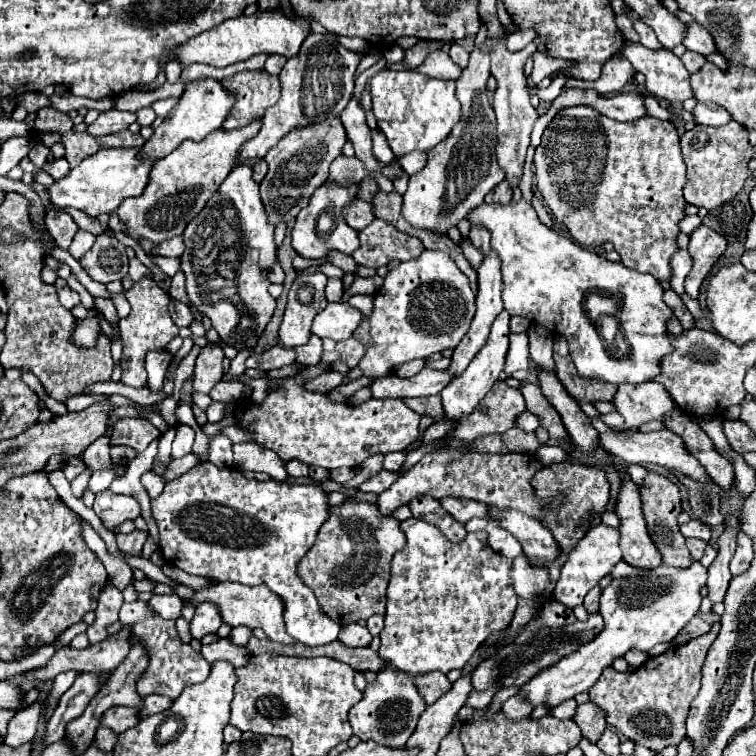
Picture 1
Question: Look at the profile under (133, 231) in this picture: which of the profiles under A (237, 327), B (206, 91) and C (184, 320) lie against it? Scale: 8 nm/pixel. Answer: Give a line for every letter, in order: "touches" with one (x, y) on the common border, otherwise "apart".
A: touches (209, 198)
B: touches (185, 140)
C: apart

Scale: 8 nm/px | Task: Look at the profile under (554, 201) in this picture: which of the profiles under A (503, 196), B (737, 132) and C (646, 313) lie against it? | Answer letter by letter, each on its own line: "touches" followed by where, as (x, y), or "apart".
A: apart
B: touches (685, 171)
C: touches (640, 271)

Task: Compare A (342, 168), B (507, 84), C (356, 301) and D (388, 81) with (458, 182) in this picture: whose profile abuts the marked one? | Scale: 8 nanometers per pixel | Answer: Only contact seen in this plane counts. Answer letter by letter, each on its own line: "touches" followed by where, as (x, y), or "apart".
A: apart
B: touches (496, 138)
C: apart
D: touches (456, 123)

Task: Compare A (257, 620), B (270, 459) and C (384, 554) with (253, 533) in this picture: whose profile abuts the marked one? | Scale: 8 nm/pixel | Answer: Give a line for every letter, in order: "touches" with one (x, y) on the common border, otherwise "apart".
A: touches (272, 592)
B: touches (278, 480)
C: touches (309, 586)

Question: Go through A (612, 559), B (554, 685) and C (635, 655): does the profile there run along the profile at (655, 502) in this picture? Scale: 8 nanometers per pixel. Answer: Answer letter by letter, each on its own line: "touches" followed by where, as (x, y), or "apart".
A: apart
B: touches (677, 567)
C: apart

